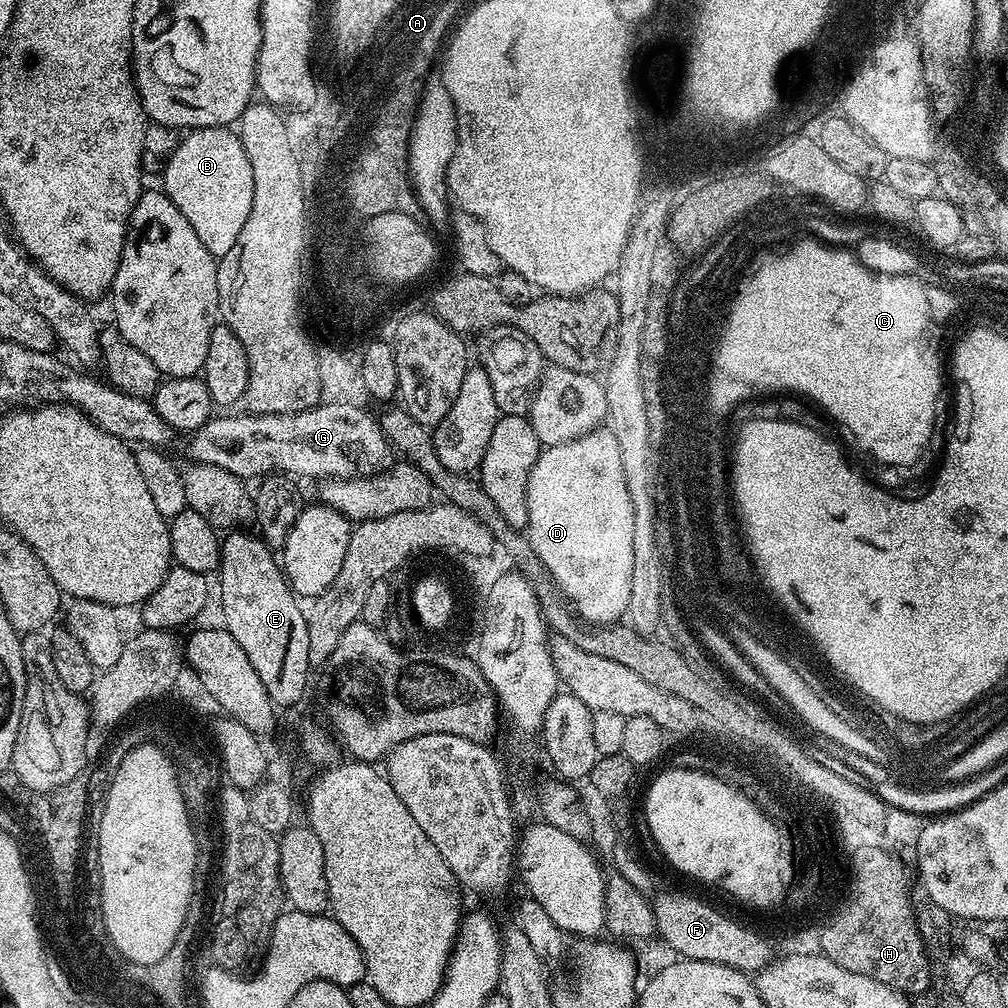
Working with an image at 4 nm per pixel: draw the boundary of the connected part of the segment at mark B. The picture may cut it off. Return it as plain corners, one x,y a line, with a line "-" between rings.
231,127
197,128
172,152
164,168
162,191
182,210
198,238
219,258
238,242
254,202
254,170
246,158
244,144

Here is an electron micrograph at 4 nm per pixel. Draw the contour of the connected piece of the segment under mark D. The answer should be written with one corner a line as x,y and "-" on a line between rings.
601,426
576,440
541,451
528,479
526,535
536,559
552,575
564,599
574,605
576,615
585,622
612,626
628,611
634,569
634,518
634,503
623,473
622,450
612,430

